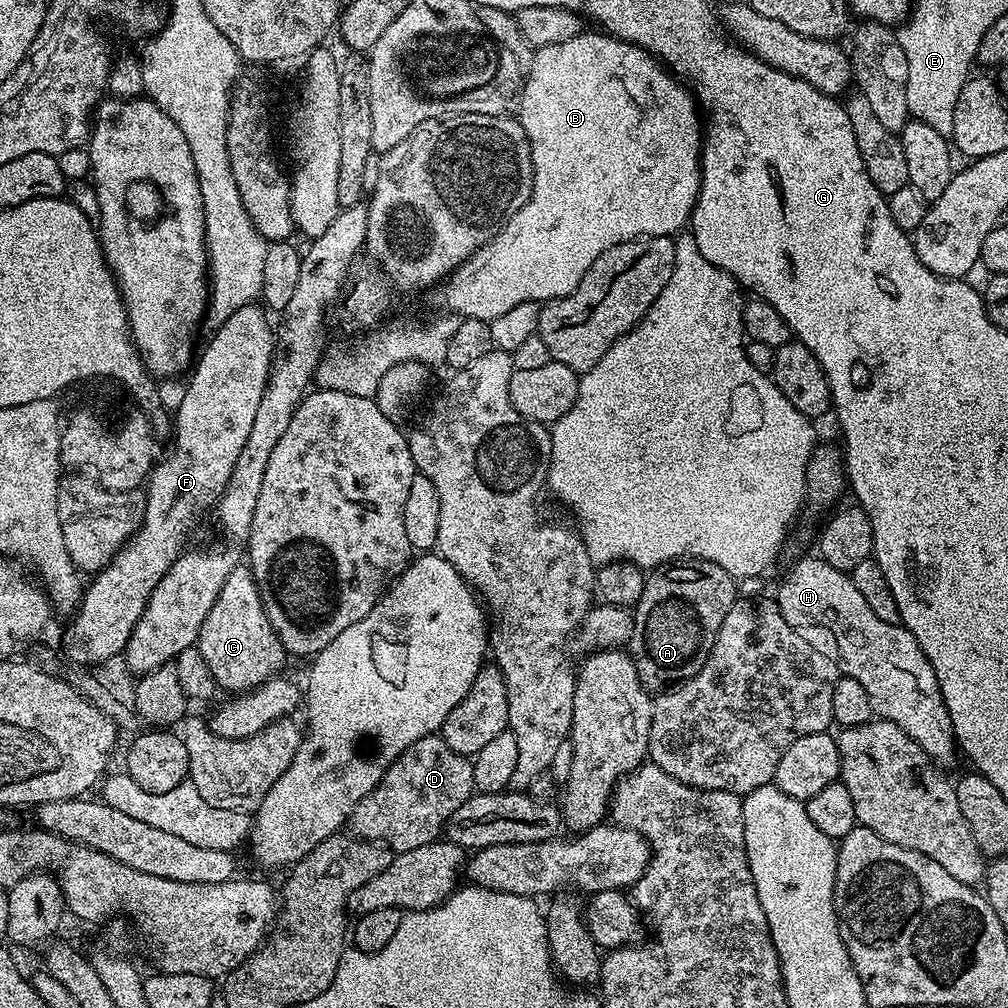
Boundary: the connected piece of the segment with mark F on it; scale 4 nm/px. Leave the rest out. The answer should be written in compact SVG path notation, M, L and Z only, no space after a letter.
M253 302L242 306L242 310L238 310L234 314L230 314L230 318L226 318L226 322L220 324L220 327L211 333L212 341L208 345L199 349L198 355L194 360L194 367L191 369L190 375L187 377L184 384L184 393L182 394L182 402L174 410L174 431L172 436L172 449L165 454L164 457L155 461L152 475L146 481L146 495L148 505L146 506L146 514L144 520L140 524L140 529L129 538L129 540L116 551L112 561L95 573L91 577L92 580L87 581L86 587L83 589L80 597L80 603L71 617L72 625L68 628L68 633L64 636L64 652L63 655L69 656L71 663L76 666L96 666L92 664L100 664L103 660L112 660L123 653L126 642L130 642L130 634L134 634L134 626L138 626L138 618L142 618L142 610L146 610L146 602L150 602L150 594L154 594L154 586L158 586L158 582L162 582L162 578L166 574L166 570L170 570L170 566L176 561L185 551L184 543L188 540L188 534L192 526L197 522L198 518L207 510L208 507L215 505L219 501L221 494L226 490L226 486L230 482L230 474L234 470L234 462L238 462L238 454L242 454L242 446L246 446L246 438L250 438L250 430L254 427L254 417L258 410L258 402L262 402L262 394L268 385L268 374L272 371L272 362L276 351L277 333L274 331L274 324L270 321L269 313L265 311L259 303Z

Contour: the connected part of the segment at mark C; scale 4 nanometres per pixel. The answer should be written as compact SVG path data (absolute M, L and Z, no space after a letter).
M236 567L226 578L214 606L210 606L210 614L206 614L206 622L202 622L198 647L217 685L228 694L250 692L279 673L276 671L286 661L286 653L262 606L256 580L247 567Z

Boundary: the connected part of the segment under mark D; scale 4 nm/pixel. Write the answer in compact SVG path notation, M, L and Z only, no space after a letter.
M439 734L426 738L418 738L412 746L391 764L386 774L380 779L380 784L358 806L354 806L350 821L351 835L359 836L362 840L378 840L388 845L393 853L399 854L406 850L418 850L418 846L435 844L445 831L450 814L462 806L474 795L474 770L469 757L458 754L446 746Z

